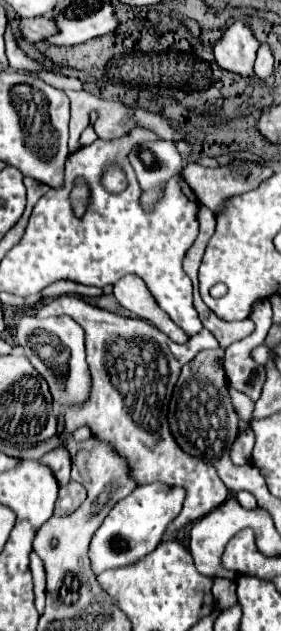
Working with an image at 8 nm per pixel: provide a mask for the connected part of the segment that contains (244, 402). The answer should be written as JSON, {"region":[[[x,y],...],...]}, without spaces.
{"region":[[[229,388],[229,395],[233,402],[234,408],[238,416],[243,419],[245,422],[249,423],[252,417],[255,403],[245,394],[231,388]]]}

